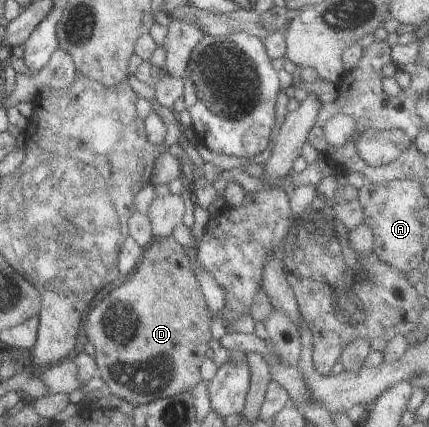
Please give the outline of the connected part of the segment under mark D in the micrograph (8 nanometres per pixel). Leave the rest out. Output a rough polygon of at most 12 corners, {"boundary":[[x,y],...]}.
{"boundary":[[184,247],[144,248],[83,331],[112,393],[190,392],[212,320]]}

